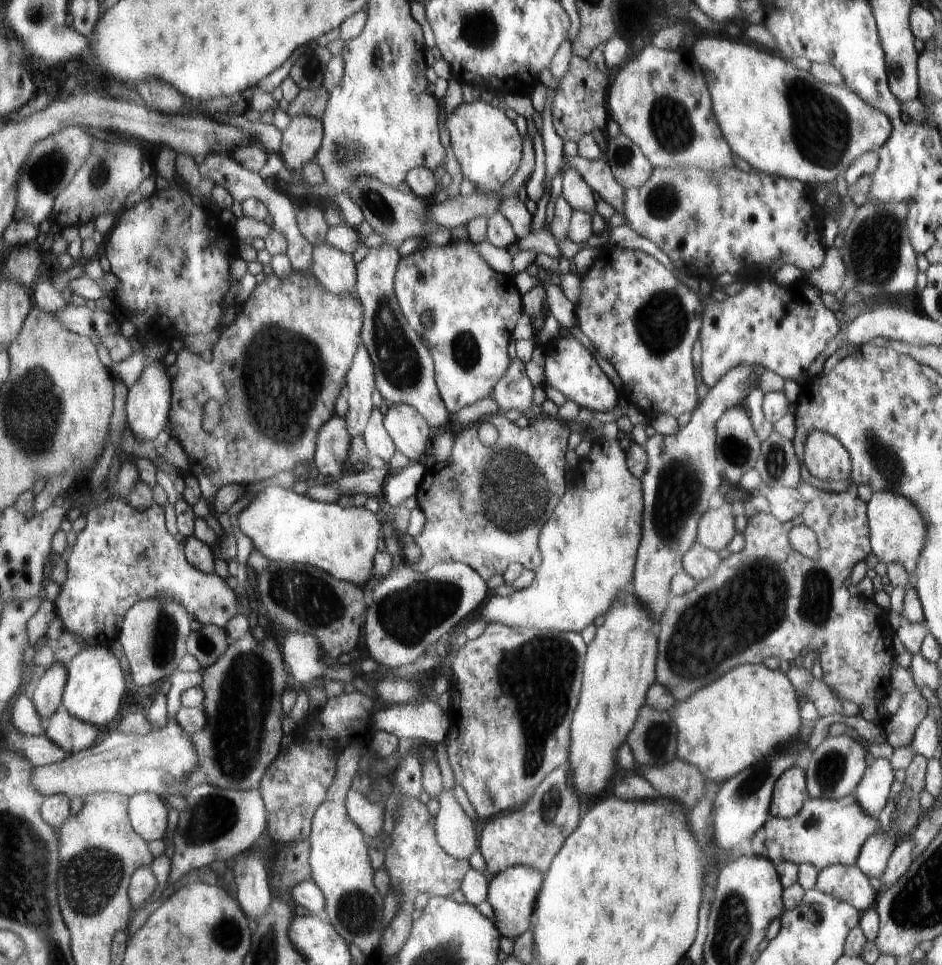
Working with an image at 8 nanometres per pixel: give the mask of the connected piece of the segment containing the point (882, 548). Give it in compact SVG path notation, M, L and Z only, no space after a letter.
M893 491L876 492L869 502L869 540L878 561L888 567L892 562L900 562L908 575L917 569L918 558L926 543L926 522L918 508L908 498Z

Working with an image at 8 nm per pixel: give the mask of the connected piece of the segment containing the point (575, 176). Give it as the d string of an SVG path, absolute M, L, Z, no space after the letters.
M564 166L564 180L562 180L562 192L565 200L572 210L586 212L594 215L597 202L594 200L593 191L584 182L578 170L572 170L570 166Z

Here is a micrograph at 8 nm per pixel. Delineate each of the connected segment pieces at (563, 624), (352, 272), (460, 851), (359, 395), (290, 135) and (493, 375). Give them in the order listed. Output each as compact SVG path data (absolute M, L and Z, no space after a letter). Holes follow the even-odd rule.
M619 438L612 440L601 439L592 442L592 448L588 455L582 457L578 464L570 472L569 490L566 492L566 498L562 498L562 506L558 506L558 514L554 514L554 522L550 522L550 526L546 526L546 530L542 530L542 558L546 558L546 562L541 562L542 570L534 570L533 585L526 589L515 591L510 596L492 596L488 600L488 604L484 606L483 620L488 622L501 623L507 626L517 628L534 628L539 630L558 630L560 632L582 632L588 624L593 624L598 616L609 613L613 610L614 602L618 598L622 598L624 594L630 592L633 583L633 574L636 572L637 551L641 547L642 522L646 522L646 490L642 490L642 484L638 478L634 478L629 467L626 466L626 454L620 448Z
M326 242L312 244L312 273L325 290L333 294L357 295L357 263L353 256L344 254Z
M453 788L443 789L438 797L439 810L434 815L438 843L454 859L470 859L479 849L473 821L466 815L466 805L456 802Z
M364 344L358 348L344 380L348 402L348 434L352 437L360 436L370 419L373 410L372 394L376 389L374 366Z
M296 116L282 132L278 155L284 161L286 169L300 171L304 164L312 161L320 146L322 146L321 120L312 116Z
M472 241L450 242L446 246L436 247L432 243L424 244L413 254L404 256L397 270L394 282L397 302L409 320L410 326L422 338L426 338L429 352L436 368L436 382L440 389L442 402L449 414L460 413L466 406L474 405L478 400L486 399L508 372L508 344L512 330L523 313L520 294L516 290L514 277L493 270L476 250ZM422 314L432 314L432 326L424 328L420 322Z

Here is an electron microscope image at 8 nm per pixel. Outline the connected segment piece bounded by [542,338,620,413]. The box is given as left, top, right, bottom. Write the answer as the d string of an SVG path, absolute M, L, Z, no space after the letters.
M556 338L542 345L545 350L546 386L558 390L566 397L567 401L574 402L579 408L600 413L612 410L618 402L620 392L616 392L614 384L600 370L596 360L576 340L562 340L560 346L564 348L562 354L558 354L558 340Z

